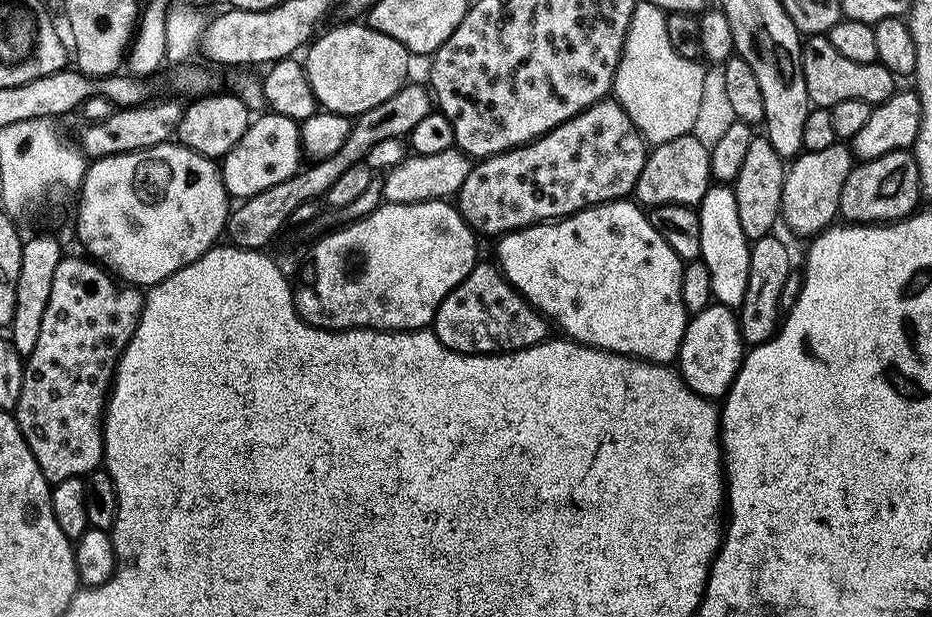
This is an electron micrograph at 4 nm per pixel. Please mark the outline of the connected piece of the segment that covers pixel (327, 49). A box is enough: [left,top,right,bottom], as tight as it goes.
[302,23,410,118]

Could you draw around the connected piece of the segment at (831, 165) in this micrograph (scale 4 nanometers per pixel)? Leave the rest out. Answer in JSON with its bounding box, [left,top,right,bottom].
[780,142,853,238]

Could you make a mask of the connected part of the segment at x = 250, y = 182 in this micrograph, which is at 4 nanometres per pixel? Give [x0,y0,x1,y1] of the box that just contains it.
[220,110,302,198]

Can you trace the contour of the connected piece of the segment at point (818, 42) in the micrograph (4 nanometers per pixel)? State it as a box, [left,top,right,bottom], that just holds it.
[802,35,898,109]

